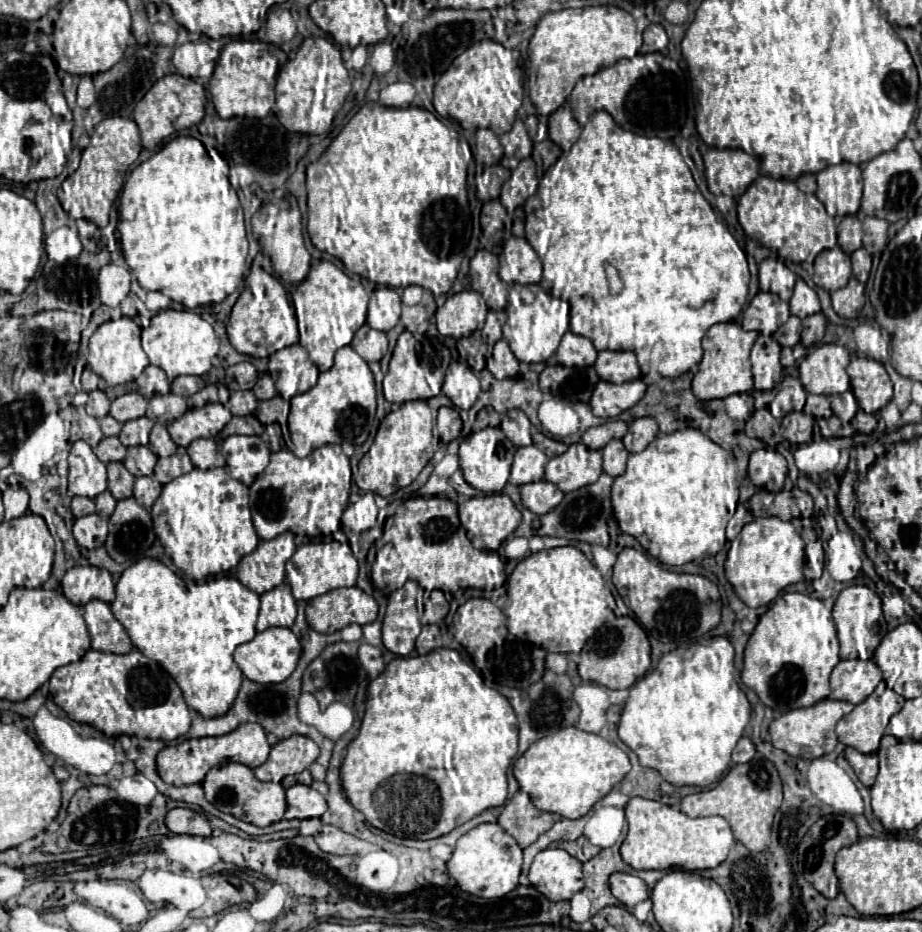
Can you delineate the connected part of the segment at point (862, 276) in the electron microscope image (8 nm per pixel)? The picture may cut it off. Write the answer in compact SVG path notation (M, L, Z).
M857 249L851 255L851 259L853 259L853 275L865 285L869 271L871 271L871 255L865 249Z

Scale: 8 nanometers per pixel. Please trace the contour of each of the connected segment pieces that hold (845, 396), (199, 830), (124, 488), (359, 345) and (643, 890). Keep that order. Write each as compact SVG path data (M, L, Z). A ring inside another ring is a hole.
M845 391L841 395L831 397L831 409L841 421L851 421L857 413L857 401L851 391Z
M171 809L165 819L171 833L179 835L199 835L199 837L211 837L211 825L203 813L191 811L191 809Z
M107 463L109 491L115 499L127 499L133 495L135 477L123 467L123 463Z
M367 323L355 333L351 347L367 361L367 363L375 363L381 361L381 357L387 351L387 335L383 331L371 329Z
M613 873L611 889L613 889L613 895L627 907L635 907L637 903L649 899L649 889L645 881L629 873Z

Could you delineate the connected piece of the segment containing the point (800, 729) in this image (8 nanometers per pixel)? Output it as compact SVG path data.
M823 699L819 703L815 703L813 707L805 707L805 709L793 709L785 715L781 715L779 719L775 719L769 725L769 735L771 735L771 743L793 755L793 757L801 757L801 759L817 759L823 757L827 753L831 753L837 747L837 735L835 735L835 725L837 721L847 715L853 709L851 703L847 701L833 701L833 699Z

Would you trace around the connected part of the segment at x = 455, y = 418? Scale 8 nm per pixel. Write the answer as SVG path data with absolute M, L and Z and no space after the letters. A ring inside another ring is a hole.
M441 407L439 415L437 415L437 429L439 429L439 437L443 443L449 443L453 439L459 437L461 431L461 417L457 413L457 409L453 407Z

